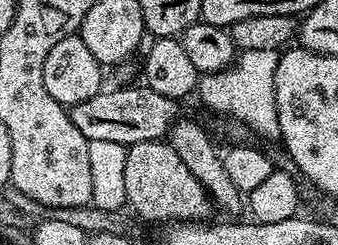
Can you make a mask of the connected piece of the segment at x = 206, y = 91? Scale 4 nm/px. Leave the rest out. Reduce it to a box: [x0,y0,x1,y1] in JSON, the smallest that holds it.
[196,51,279,137]

